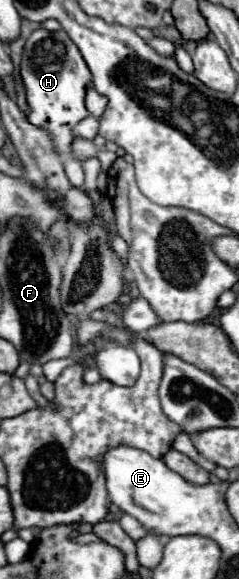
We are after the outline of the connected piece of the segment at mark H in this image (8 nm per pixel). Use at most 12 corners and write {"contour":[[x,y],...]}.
{"contour":[[39,27],[19,75],[29,123],[71,155],[91,81],[65,31]]}

